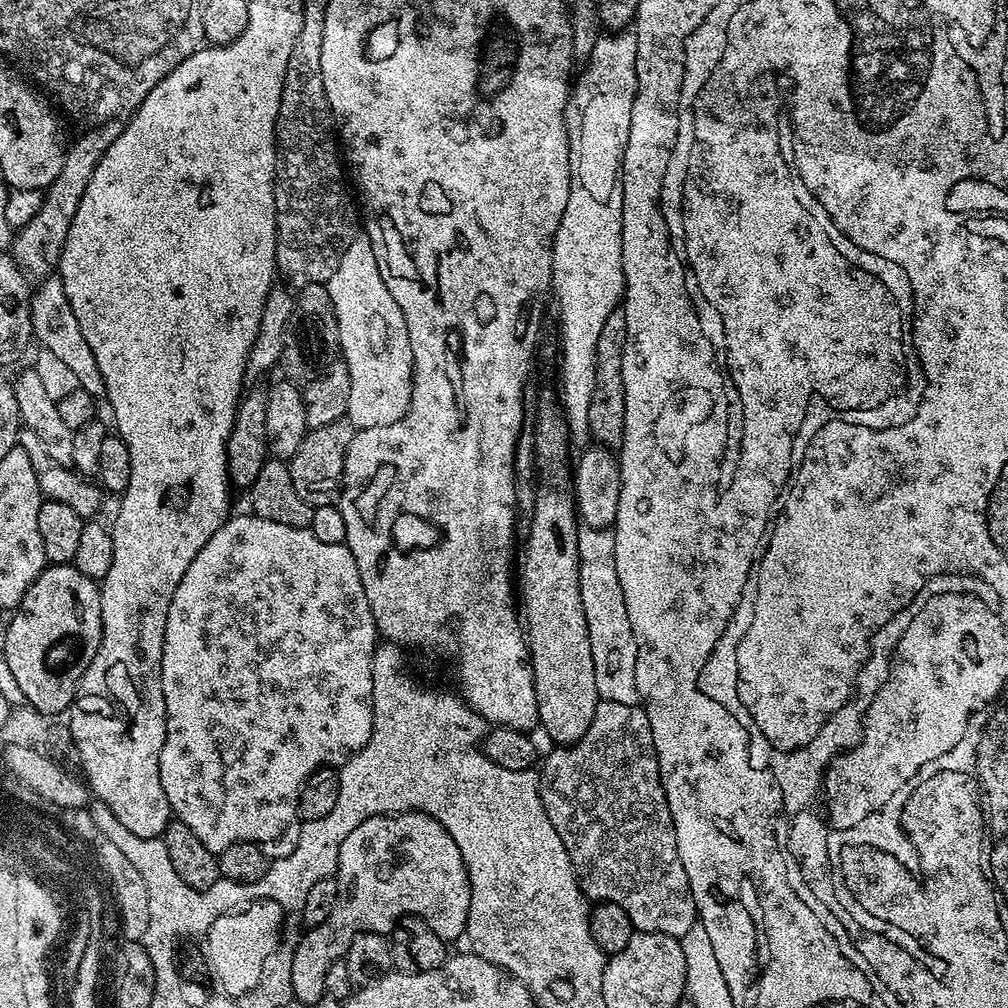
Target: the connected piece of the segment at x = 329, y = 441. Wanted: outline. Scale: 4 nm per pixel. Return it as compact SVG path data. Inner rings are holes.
M346 418L330 422L330 426L313 428L304 435L298 450L292 453L287 461L290 482L294 482L298 498L302 498L302 502L309 504L312 509L339 501L340 490L344 486L346 454L356 433L357 429L353 428L352 423Z

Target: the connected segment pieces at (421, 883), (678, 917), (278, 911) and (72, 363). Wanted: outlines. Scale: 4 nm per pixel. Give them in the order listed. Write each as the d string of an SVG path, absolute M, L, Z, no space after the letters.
M394 812L387 816L366 818L362 826L357 826L351 834L346 834L346 842L338 850L338 862L334 879L338 894L330 918L318 926L307 929L296 941L290 966L290 982L294 982L294 997L305 1006L314 1006L325 996L326 973L334 962L343 960L350 950L350 942L363 932L391 933L392 928L404 916L416 916L438 934L445 942L453 942L465 935L470 914L470 882L468 867L458 850L458 842L450 838L446 826L425 812Z
M601 700L600 705L594 710L594 722L590 722L590 730L582 734L580 741L577 744L556 746L551 750L553 752L544 760L544 769L538 772L542 806L546 810L546 818L550 818L550 826L554 826L554 830L558 830L558 838L562 838L562 846L566 846L566 854L570 854L574 874L578 878L584 895L592 902L605 900L614 902L614 906L622 906L622 910L630 914L630 922L635 931L666 934L677 938L685 936L698 923L696 903L692 897L690 882L686 878L686 870L682 870L682 862L678 858L678 842L674 834L670 806L666 802L666 794L660 781L660 767L654 750L654 734L650 730L650 722L643 707L626 706L622 702L613 700Z
M253 900L237 908L240 908L237 912L229 910L221 914L206 933L208 968L216 983L215 991L225 996L241 996L258 986L270 954L281 947L286 927L284 908L273 900Z
M48 277L37 285L31 301L31 326L35 341L38 344L40 342L39 347L57 355L77 375L79 387L86 390L86 394L97 398L105 395L102 370L98 370L98 358L94 358L94 350L90 350L89 342L82 335L81 326L70 307L59 277Z

